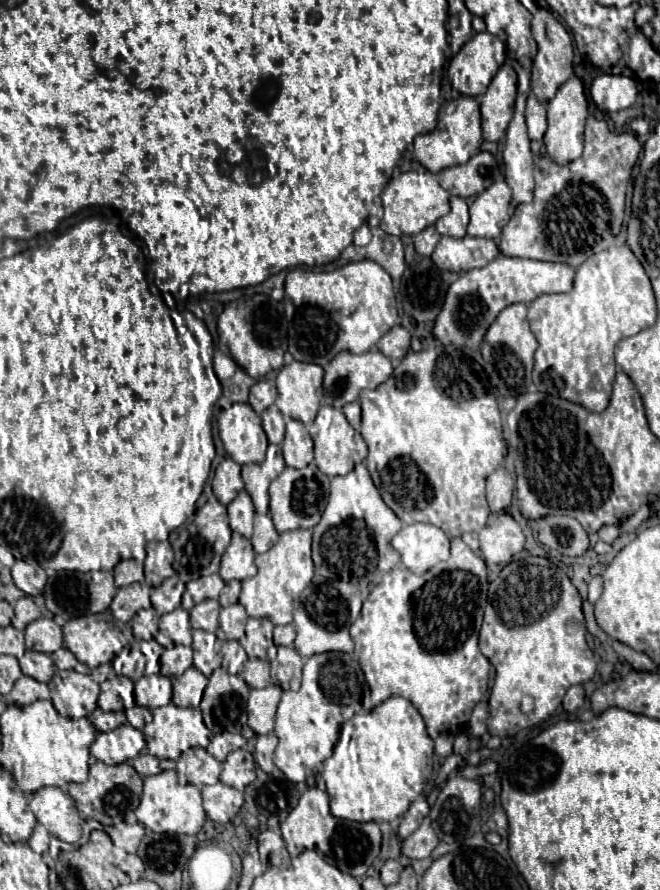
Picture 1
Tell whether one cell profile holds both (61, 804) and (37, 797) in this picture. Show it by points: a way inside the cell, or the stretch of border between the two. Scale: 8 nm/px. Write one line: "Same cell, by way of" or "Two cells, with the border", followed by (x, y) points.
Same cell, by way of (64, 801)

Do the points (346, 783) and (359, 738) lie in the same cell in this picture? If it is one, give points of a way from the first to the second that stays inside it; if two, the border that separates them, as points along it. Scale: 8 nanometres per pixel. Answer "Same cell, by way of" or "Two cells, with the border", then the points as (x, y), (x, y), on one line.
Same cell, by way of (366, 777)

